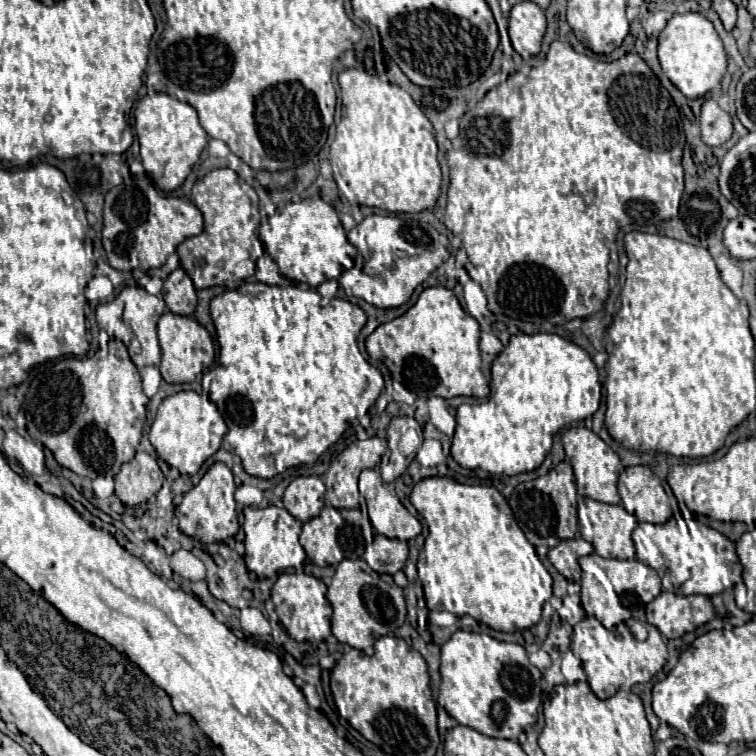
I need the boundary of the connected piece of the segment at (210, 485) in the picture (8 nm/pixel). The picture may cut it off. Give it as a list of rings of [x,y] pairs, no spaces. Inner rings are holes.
[[[215,462],[201,482],[185,492],[181,504],[175,514],[179,518],[179,528],[183,534],[199,538],[201,542],[223,542],[239,531],[237,503],[234,498],[236,484],[233,482],[233,472],[223,462]]]

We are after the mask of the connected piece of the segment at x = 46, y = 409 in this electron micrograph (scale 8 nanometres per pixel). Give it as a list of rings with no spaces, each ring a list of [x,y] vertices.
[[[109,340],[107,350],[99,350],[93,358],[63,358],[35,368],[23,408],[29,436],[49,448],[61,466],[93,480],[97,476],[115,476],[121,464],[133,460],[142,438],[148,402],[141,390],[139,370],[131,362],[125,344]]]

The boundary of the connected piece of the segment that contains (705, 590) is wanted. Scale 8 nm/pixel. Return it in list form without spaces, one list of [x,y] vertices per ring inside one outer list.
[[[675,518],[667,520],[665,524],[641,522],[633,530],[633,542],[637,550],[637,560],[655,568],[663,576],[661,578],[663,590],[681,596],[689,594],[713,596],[739,582],[741,564],[735,554],[735,544],[727,536],[709,526],[699,526],[699,532],[691,532],[691,542],[689,542],[685,536],[681,536]]]

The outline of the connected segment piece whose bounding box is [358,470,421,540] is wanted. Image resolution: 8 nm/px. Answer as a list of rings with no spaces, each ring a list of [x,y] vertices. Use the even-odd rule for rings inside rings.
[[[363,470],[359,476],[360,494],[367,502],[369,518],[377,534],[397,540],[411,540],[421,534],[421,522],[409,514],[409,510],[399,502],[395,490],[383,484],[375,470]]]

